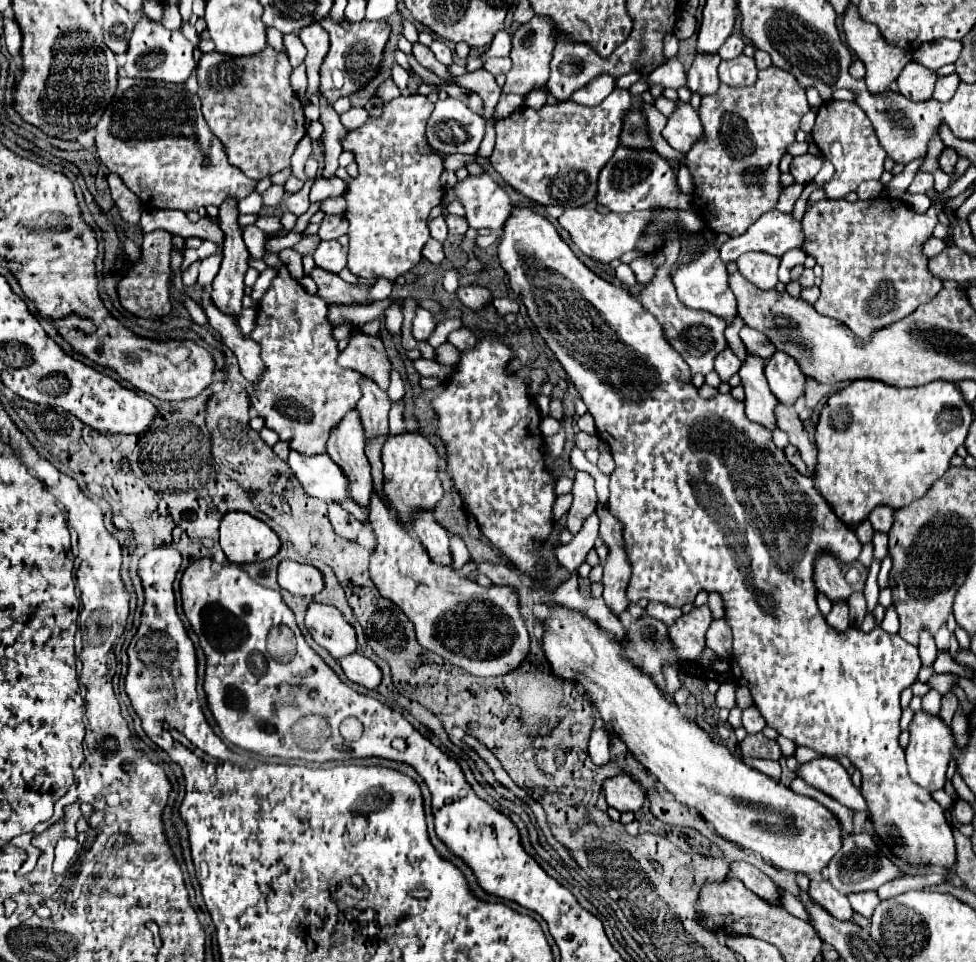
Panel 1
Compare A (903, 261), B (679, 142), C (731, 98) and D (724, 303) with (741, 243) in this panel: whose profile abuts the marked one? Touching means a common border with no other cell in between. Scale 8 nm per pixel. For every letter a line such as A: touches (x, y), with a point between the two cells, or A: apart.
A: touches (803, 234)
B: apart
C: touches (751, 223)
D: touches (721, 257)

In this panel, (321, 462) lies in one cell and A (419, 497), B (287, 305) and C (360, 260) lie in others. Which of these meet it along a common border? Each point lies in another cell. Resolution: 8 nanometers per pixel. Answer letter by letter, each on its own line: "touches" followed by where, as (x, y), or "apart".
A: apart
B: touches (308, 454)
C: apart

